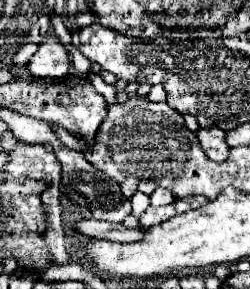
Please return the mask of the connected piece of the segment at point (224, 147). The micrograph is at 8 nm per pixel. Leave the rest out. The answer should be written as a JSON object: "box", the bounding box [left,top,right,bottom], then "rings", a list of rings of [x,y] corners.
{"box":[196,128,228,162],"rings":[[[200,128],[196,132],[198,142],[206,156],[214,162],[224,162],[228,158],[228,144],[224,144],[224,130],[220,128]]]}

